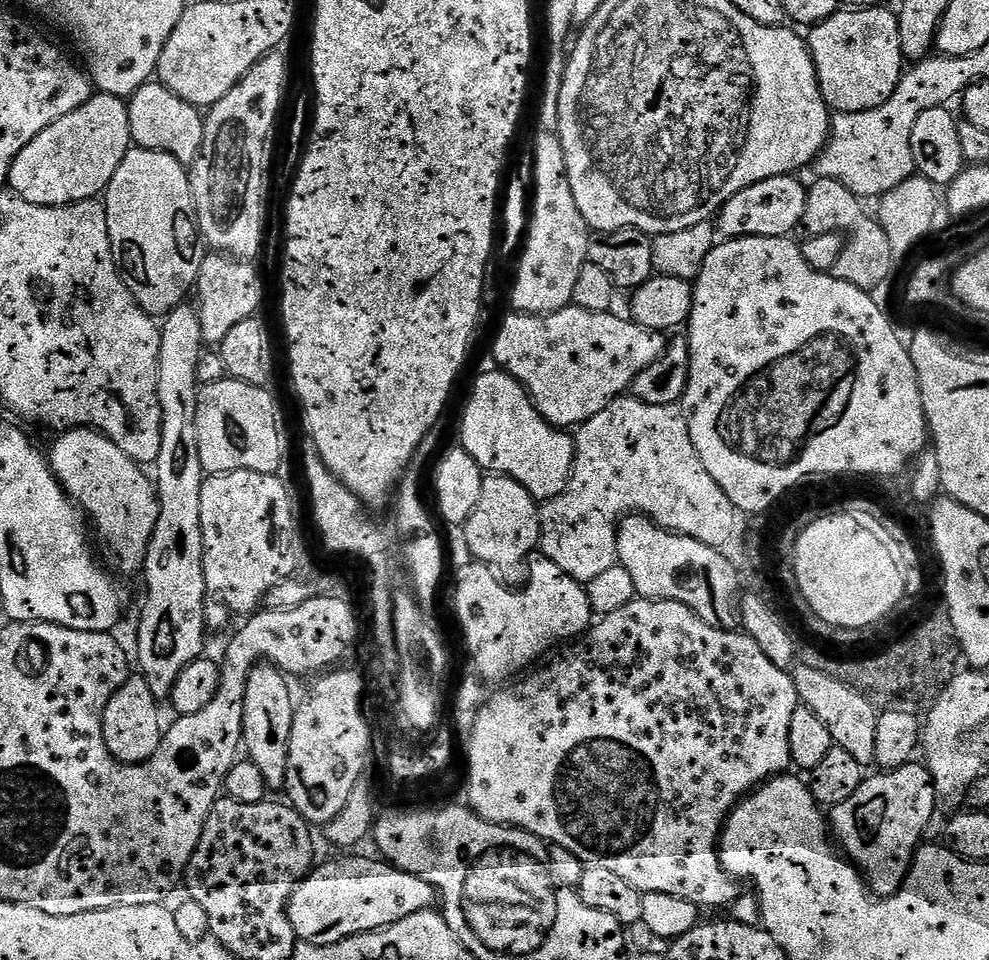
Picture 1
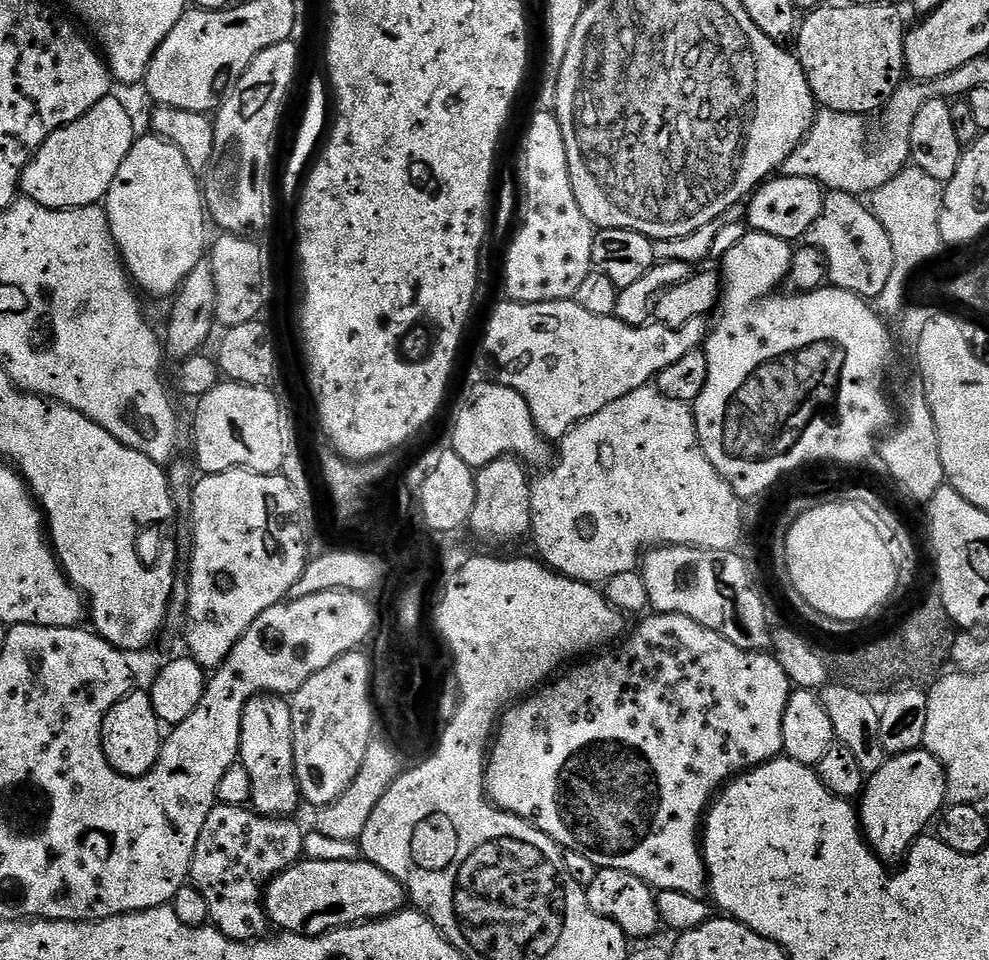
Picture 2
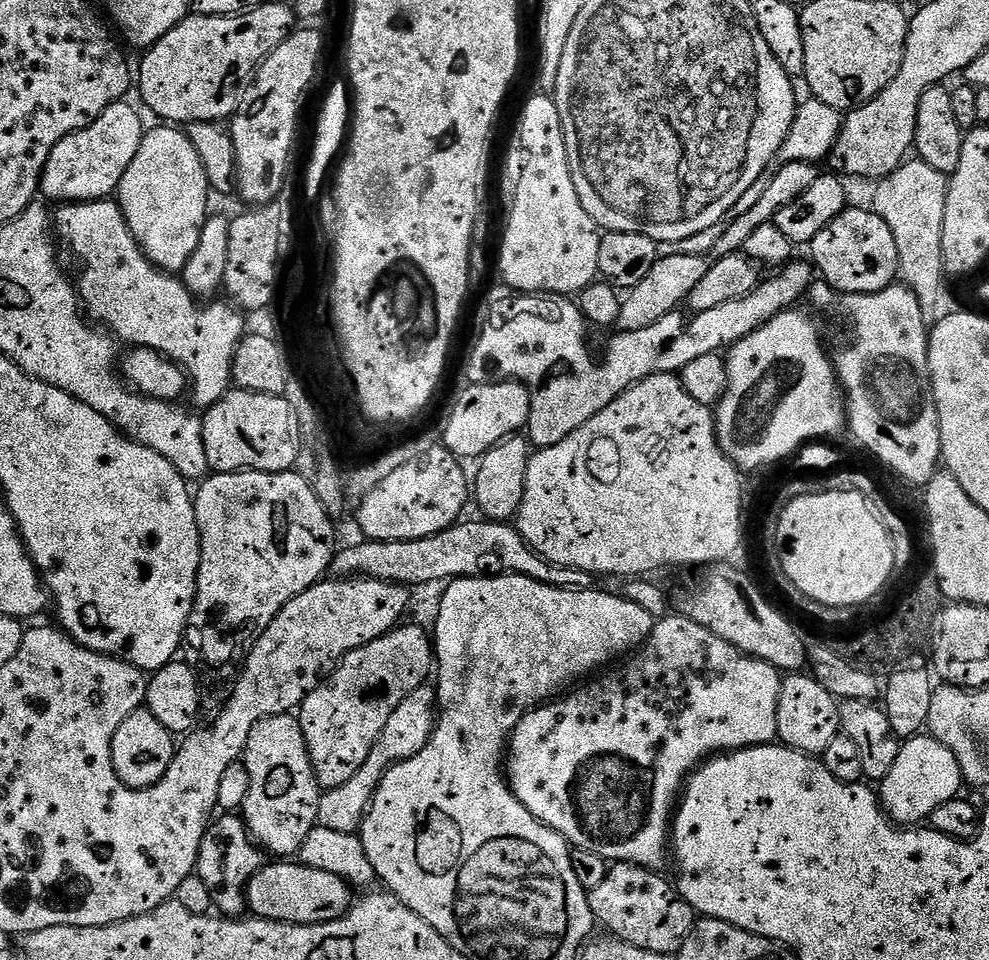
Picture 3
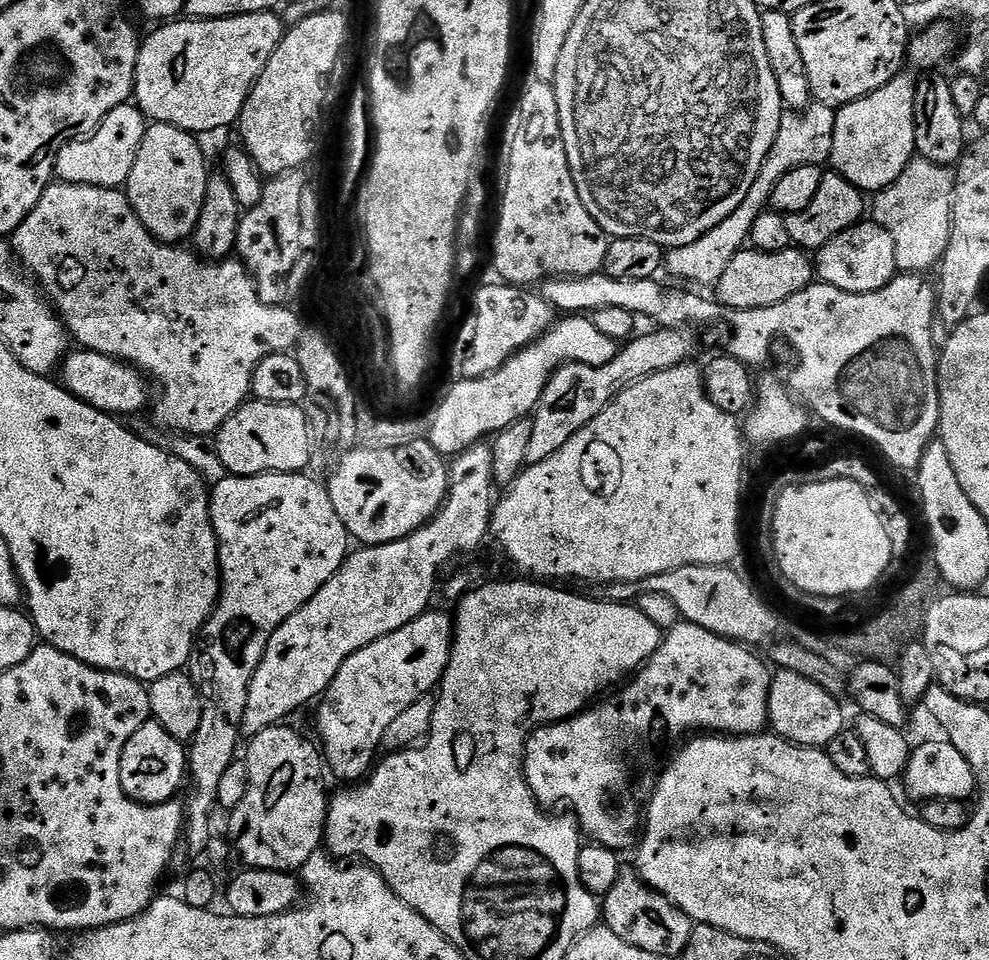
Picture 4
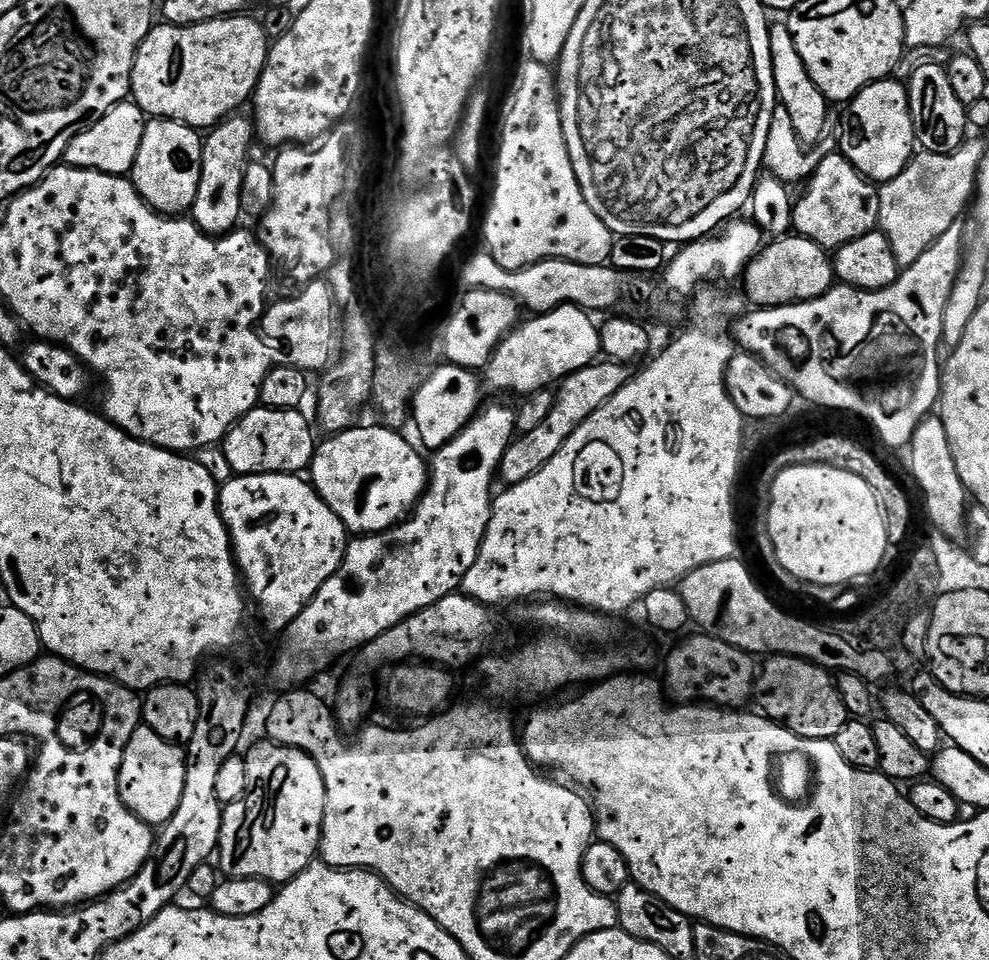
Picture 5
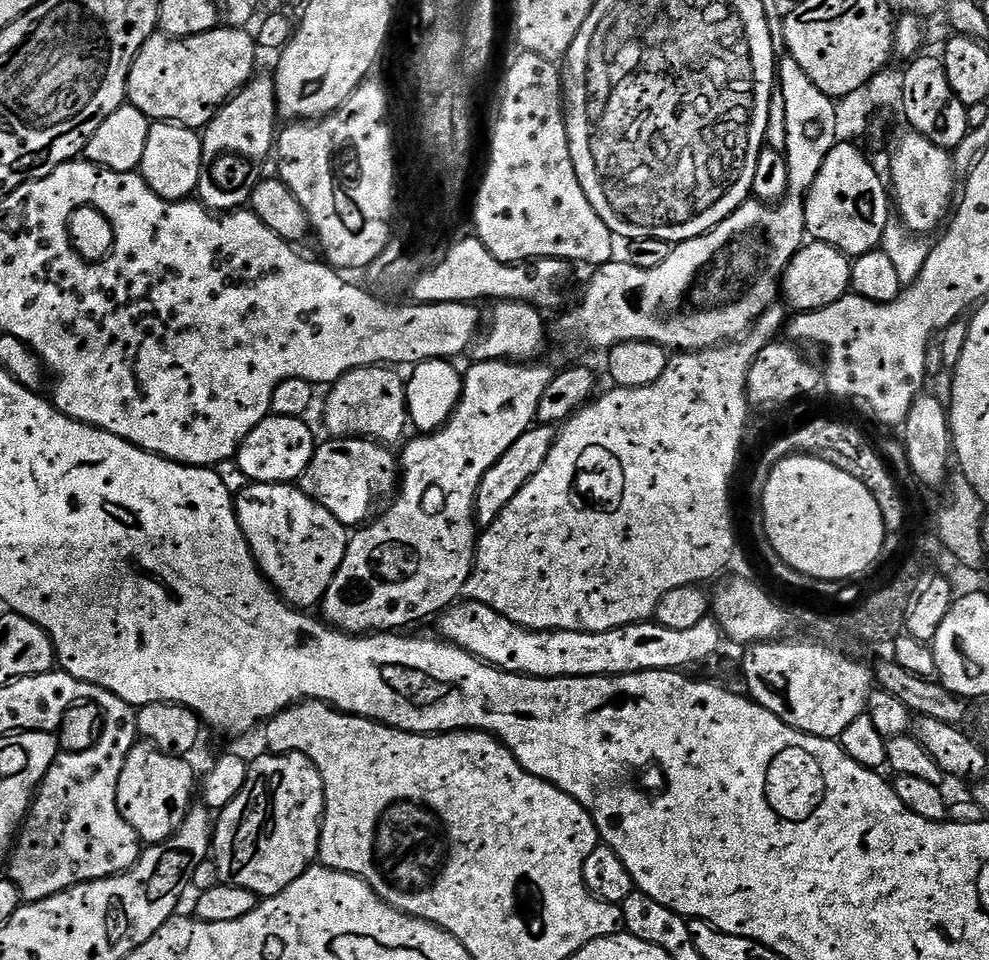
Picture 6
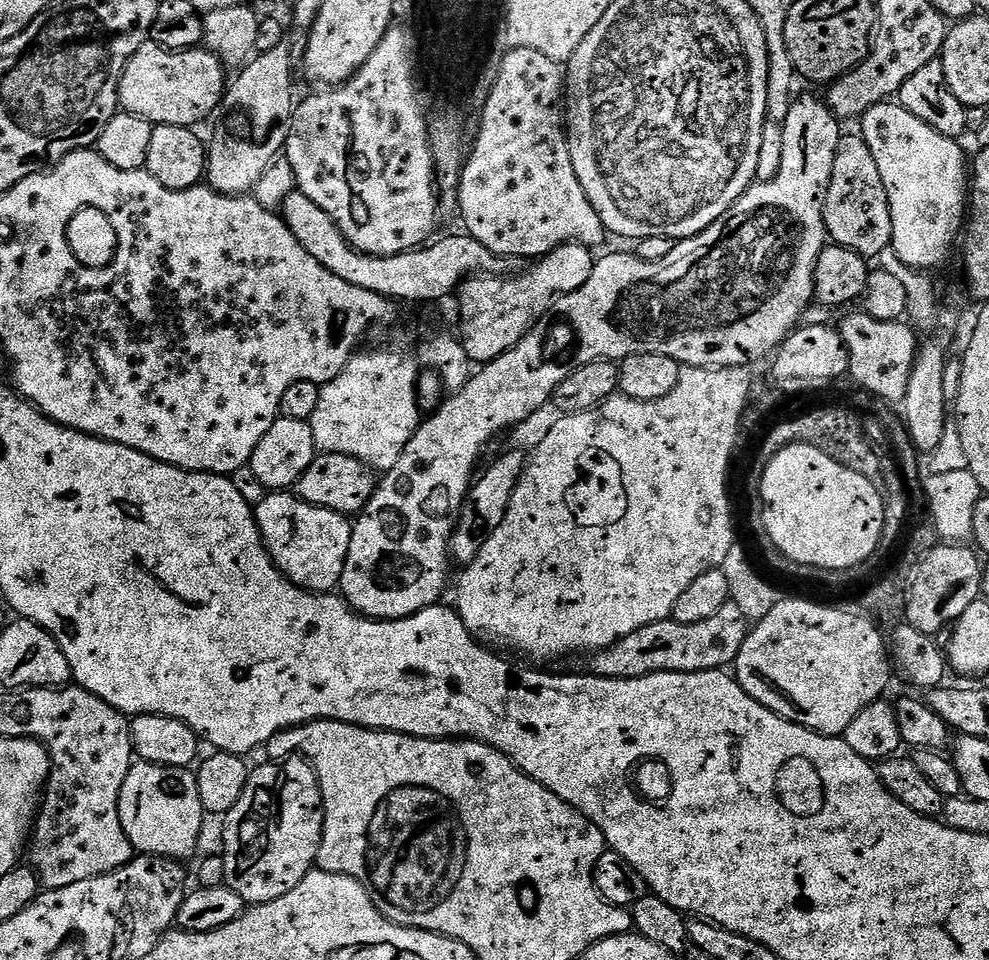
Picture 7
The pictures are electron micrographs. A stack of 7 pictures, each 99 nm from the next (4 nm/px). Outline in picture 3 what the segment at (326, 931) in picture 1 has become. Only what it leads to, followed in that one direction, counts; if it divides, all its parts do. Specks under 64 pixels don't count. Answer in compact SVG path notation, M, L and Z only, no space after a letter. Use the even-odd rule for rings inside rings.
M268 862L258 870L258 874L254 874L254 878L250 878L246 908L253 917L273 920L279 924L325 924L347 914L354 903L351 891L353 889L348 881L321 868L311 868L299 862Z

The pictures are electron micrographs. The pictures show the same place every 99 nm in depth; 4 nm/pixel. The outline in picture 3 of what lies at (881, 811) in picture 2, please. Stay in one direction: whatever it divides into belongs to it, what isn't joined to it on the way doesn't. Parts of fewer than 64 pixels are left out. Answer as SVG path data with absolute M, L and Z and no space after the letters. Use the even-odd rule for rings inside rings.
M921 734L919 736L913 736L911 740L903 741L900 745L900 753L898 758L894 758L894 766L890 766L890 774L886 774L884 780L879 781L878 795L880 798L880 807L883 808L884 813L887 814L888 819L892 821L896 826L920 826L927 821L930 814L934 814L934 810L938 810L938 806L942 806L942 802L950 802L957 799L961 795L960 787L965 787L965 780L963 778L963 772L959 768L958 758L948 749L942 742L935 739L935 737L929 734Z

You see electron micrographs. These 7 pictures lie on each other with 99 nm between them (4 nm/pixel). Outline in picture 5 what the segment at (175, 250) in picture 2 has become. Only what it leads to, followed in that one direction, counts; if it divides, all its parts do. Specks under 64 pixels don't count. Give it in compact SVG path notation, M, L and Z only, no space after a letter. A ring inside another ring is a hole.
M152 118L145 123L142 134L142 146L138 148L138 158L130 173L133 186L138 194L155 212L173 218L192 211L192 203L198 198L198 182L202 178L202 150L204 142L201 133L189 124L180 124L176 120Z

